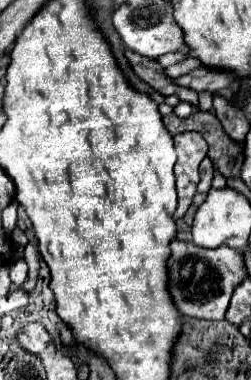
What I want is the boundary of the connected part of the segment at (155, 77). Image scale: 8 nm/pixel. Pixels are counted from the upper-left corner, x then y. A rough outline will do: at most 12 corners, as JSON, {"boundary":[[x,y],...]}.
{"boundary":[[125,50],[133,70],[165,96],[197,104],[197,92],[165,74],[157,60]]}

